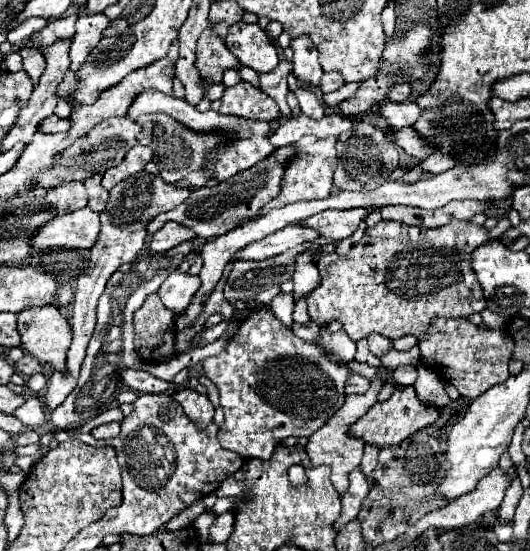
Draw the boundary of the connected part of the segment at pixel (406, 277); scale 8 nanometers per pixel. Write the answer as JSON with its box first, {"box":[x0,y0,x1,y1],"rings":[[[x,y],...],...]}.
{"box":[305,220,489,340],"rings":[[[381,220],[365,230],[365,236],[351,246],[345,256],[337,252],[319,254],[317,270],[321,282],[305,296],[308,312],[313,322],[325,326],[331,320],[339,320],[351,340],[361,340],[371,334],[381,334],[391,340],[403,334],[425,336],[433,318],[467,318],[485,308],[485,298],[477,276],[471,268],[471,252],[489,240],[487,230],[469,220],[455,220],[441,228],[407,226],[393,220]]]}

